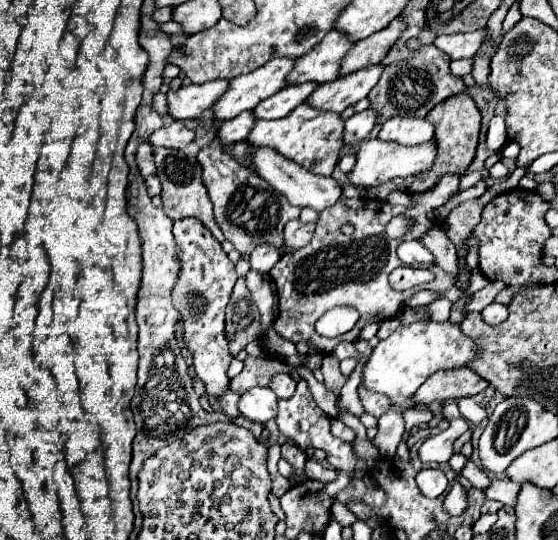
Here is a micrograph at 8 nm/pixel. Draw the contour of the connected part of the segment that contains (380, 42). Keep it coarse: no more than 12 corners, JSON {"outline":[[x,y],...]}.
{"outline":[[398,17],[382,31],[356,41],[342,73],[380,63],[406,31]]}

